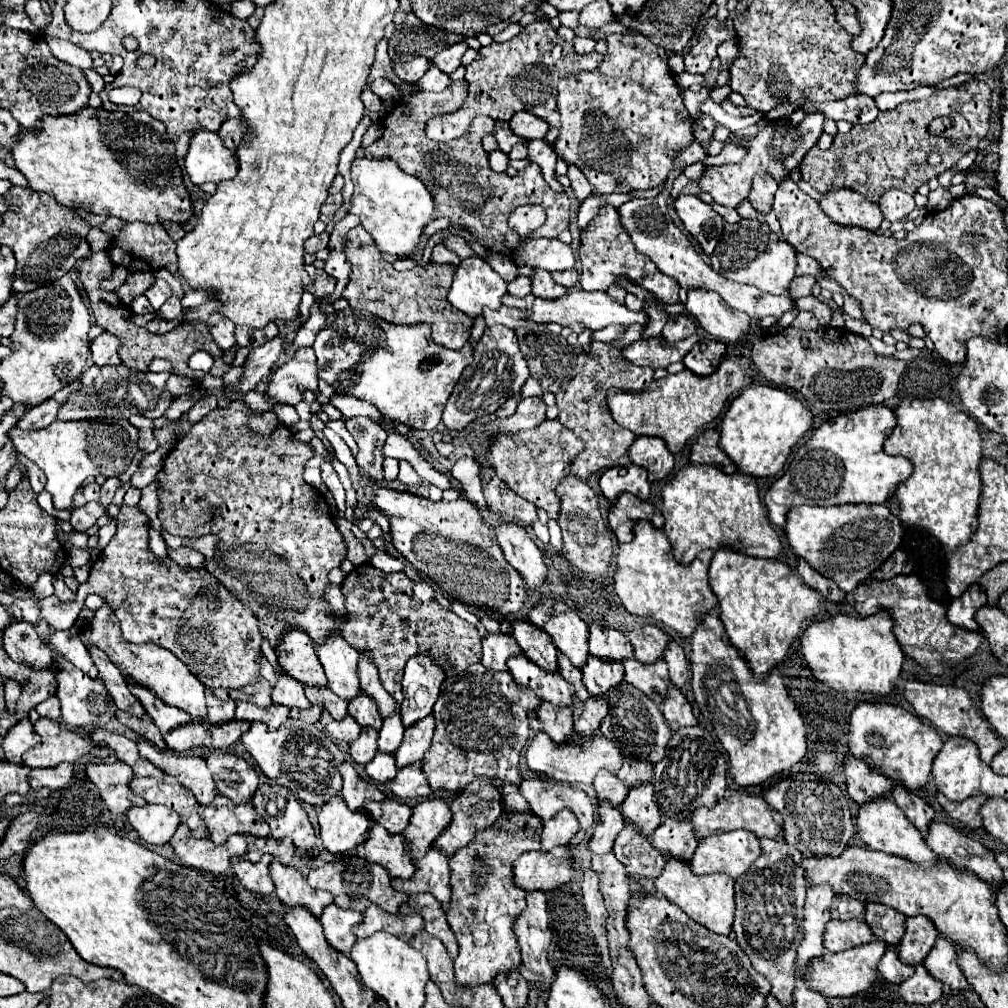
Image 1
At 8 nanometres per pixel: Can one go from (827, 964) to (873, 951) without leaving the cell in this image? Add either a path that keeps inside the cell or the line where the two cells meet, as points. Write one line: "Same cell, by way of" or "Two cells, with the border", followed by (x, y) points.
Same cell, by way of (851, 966)

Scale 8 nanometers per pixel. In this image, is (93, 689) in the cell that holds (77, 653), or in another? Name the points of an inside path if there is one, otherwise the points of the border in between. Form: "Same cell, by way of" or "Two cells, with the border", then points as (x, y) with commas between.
Two cells, with the border (56, 653), (61, 653), (69, 662), (72, 662), (81, 672), (90, 676), (93, 680), (100, 679)

